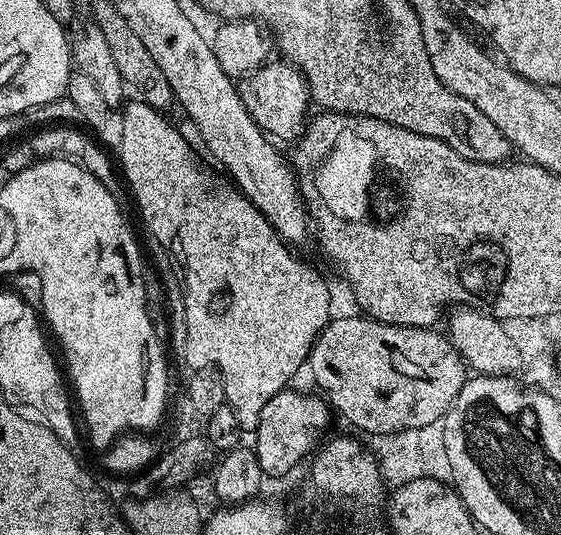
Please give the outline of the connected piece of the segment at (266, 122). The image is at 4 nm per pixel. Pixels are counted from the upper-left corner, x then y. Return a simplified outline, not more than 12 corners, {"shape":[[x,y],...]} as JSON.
{"shape":[[269,61],[238,86],[265,134],[295,139],[310,103],[307,78]]}

